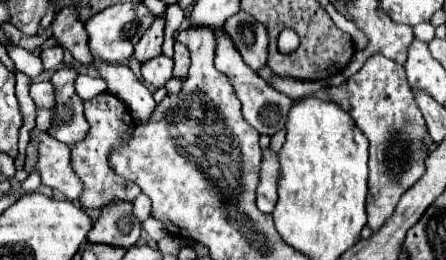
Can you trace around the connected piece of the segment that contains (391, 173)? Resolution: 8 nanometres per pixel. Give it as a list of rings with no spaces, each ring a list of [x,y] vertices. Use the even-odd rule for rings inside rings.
[[[372,54],[362,70],[358,70],[342,86],[330,88],[330,98],[354,118],[356,126],[370,140],[366,226],[372,232],[378,232],[394,212],[400,196],[424,174],[424,160],[428,156],[428,146],[424,142],[428,130],[424,118],[414,104],[404,66],[382,54]]]

